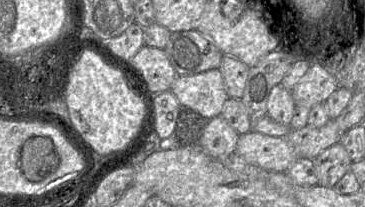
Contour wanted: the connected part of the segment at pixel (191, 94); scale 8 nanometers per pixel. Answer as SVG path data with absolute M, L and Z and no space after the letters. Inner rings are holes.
M219 69L194 75L179 75L171 91L181 107L190 108L205 118L220 116L223 105L229 98Z

